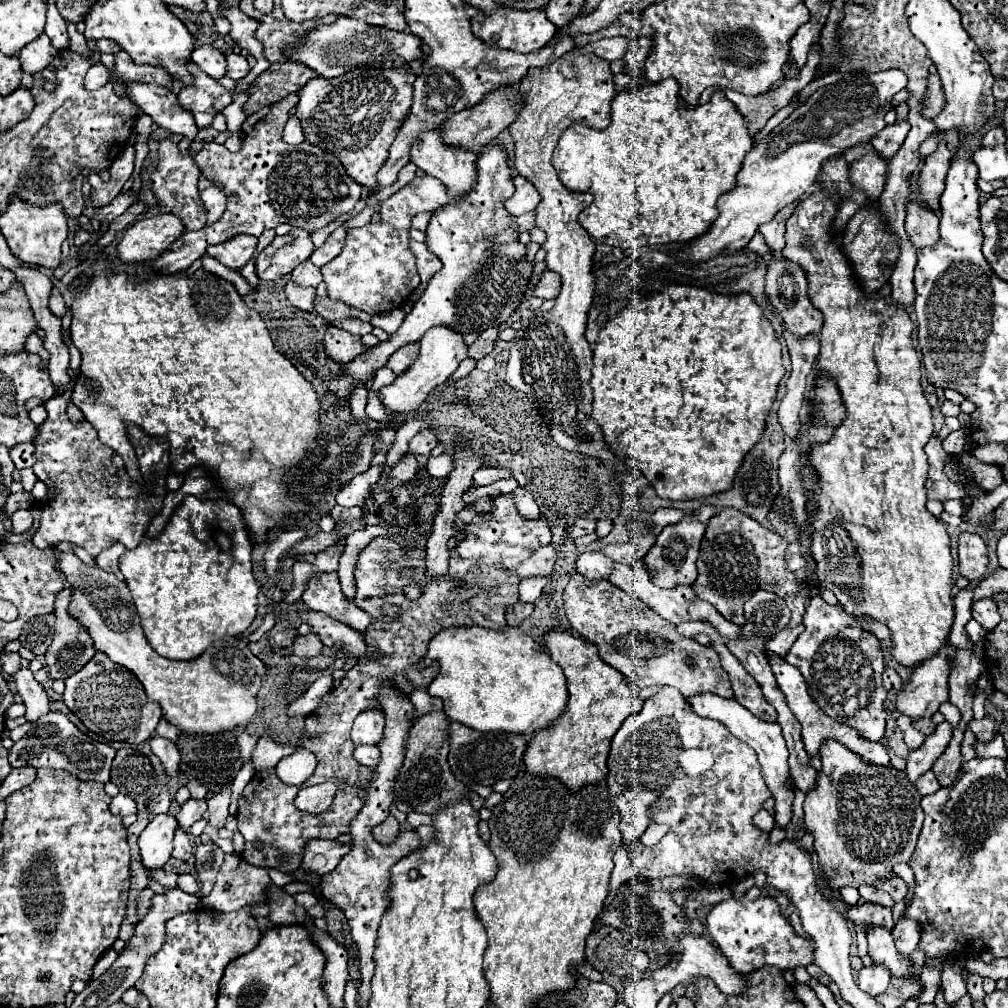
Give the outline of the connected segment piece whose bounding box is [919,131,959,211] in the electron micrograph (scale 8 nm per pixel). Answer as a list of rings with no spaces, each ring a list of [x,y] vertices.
[[[935,131],[933,135],[937,137],[939,147],[935,153],[927,155],[921,175],[919,175],[919,187],[923,193],[923,203],[931,207],[933,211],[937,211],[939,197],[945,189],[945,175],[951,167],[951,157],[955,155],[955,149],[959,145],[959,133],[957,131]]]

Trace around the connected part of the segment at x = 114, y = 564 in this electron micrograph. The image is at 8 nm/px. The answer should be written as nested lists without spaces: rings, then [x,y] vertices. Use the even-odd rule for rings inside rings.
[[[113,543],[109,549],[101,551],[95,561],[97,561],[99,567],[103,567],[103,571],[115,573],[117,579],[123,579],[123,575],[121,575],[121,571],[119,571],[119,559],[121,559],[123,553],[125,553],[125,547],[123,547],[121,543]]]

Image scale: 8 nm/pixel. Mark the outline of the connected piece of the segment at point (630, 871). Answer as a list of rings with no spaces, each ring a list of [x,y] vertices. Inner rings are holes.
[[[623,843],[619,845],[619,849],[617,849],[617,853],[613,857],[613,863],[615,863],[615,869],[613,869],[613,875],[611,875],[611,893],[609,893],[607,903],[605,903],[607,909],[611,905],[611,899],[615,897],[617,887],[621,883],[627,883],[627,881],[639,877],[639,871],[635,871],[635,867],[631,867],[631,857],[627,855],[627,847],[623,847]]]

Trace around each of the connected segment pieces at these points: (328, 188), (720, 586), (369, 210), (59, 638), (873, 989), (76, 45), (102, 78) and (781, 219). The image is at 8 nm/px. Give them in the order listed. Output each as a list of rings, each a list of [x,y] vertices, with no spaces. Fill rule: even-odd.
[[[291,93],[279,103],[267,105],[249,115],[243,123],[245,139],[237,153],[231,153],[223,145],[211,141],[205,143],[195,155],[195,163],[199,165],[201,173],[211,179],[211,183],[219,185],[227,195],[227,209],[217,223],[205,225],[199,231],[185,231],[177,243],[173,243],[153,261],[139,261],[133,265],[123,263],[115,273],[123,271],[127,277],[135,277],[139,267],[143,267],[145,273],[179,273],[203,257],[209,245],[223,243],[239,233],[259,237],[265,229],[275,229],[281,223],[289,223],[291,227],[313,233],[327,227],[339,215],[349,213],[359,201],[363,187],[359,187],[359,183],[355,183],[343,171],[339,159],[311,143],[287,145],[281,137],[289,119],[289,109],[297,105],[297,99],[297,93]]]
[[[727,507],[713,515],[707,523],[705,537],[701,541],[701,551],[697,559],[697,581],[691,585],[697,597],[709,601],[727,621],[735,625],[743,625],[743,613],[741,607],[743,603],[751,597],[753,591],[757,589],[769,589],[775,591],[779,597],[785,599],[785,603],[791,609],[791,621],[789,625],[779,631],[773,641],[767,643],[769,651],[775,655],[785,655],[795,639],[803,631],[803,613],[809,603],[807,595],[799,595],[799,577],[787,569],[785,565],[785,549],[787,543],[779,539],[773,531],[765,529],[761,523],[751,519],[749,515],[743,515],[743,511],[735,511],[733,507]],[[739,533],[743,539],[723,539],[723,535],[733,535]]]
[[[379,201],[379,203],[375,203],[375,205],[367,205],[361,213],[357,213],[357,215],[355,215],[355,217],[351,217],[349,221],[345,221],[345,227],[353,229],[353,227],[363,227],[363,225],[367,225],[367,223],[371,221],[373,213],[375,213],[375,211],[379,211],[379,207],[381,207],[381,201]]]
[[[67,587],[57,595],[55,601],[55,637],[45,653],[45,665],[51,679],[71,677],[97,653],[85,627],[69,613],[71,599],[73,591]]]
[[[871,965],[871,967],[863,967],[857,975],[857,983],[859,987],[869,993],[869,995],[879,995],[887,989],[891,981],[891,973],[883,967],[883,965]]]
[[[67,23],[67,31],[69,31],[69,39],[71,39],[71,49],[81,53],[81,55],[89,55],[91,51],[87,49],[87,39],[83,37],[83,33],[79,33],[77,25],[75,23]]]
[[[103,63],[93,65],[85,75],[85,87],[103,87],[109,81],[109,71]]]
[[[789,205],[789,207],[785,207],[785,209],[781,209],[781,211],[775,215],[775,219],[771,219],[769,223],[763,223],[763,225],[759,227],[759,233],[765,237],[765,243],[767,243],[767,247],[771,249],[769,261],[785,261],[785,259],[783,259],[785,219],[791,215],[793,207],[795,207],[795,205]]]

